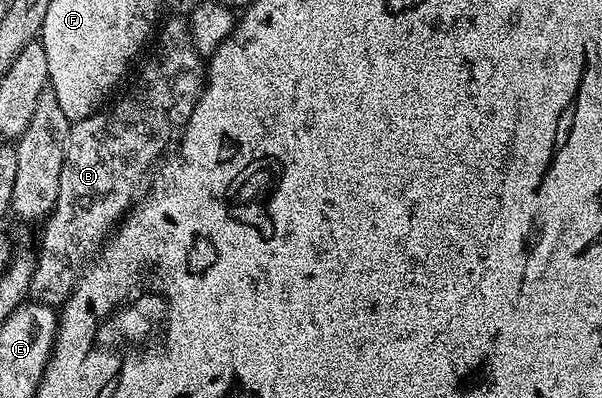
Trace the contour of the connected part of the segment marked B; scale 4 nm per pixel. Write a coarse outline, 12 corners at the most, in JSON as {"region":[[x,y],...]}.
{"region":[[171,17],[72,124],[30,300],[61,307],[183,136],[205,61]]}

